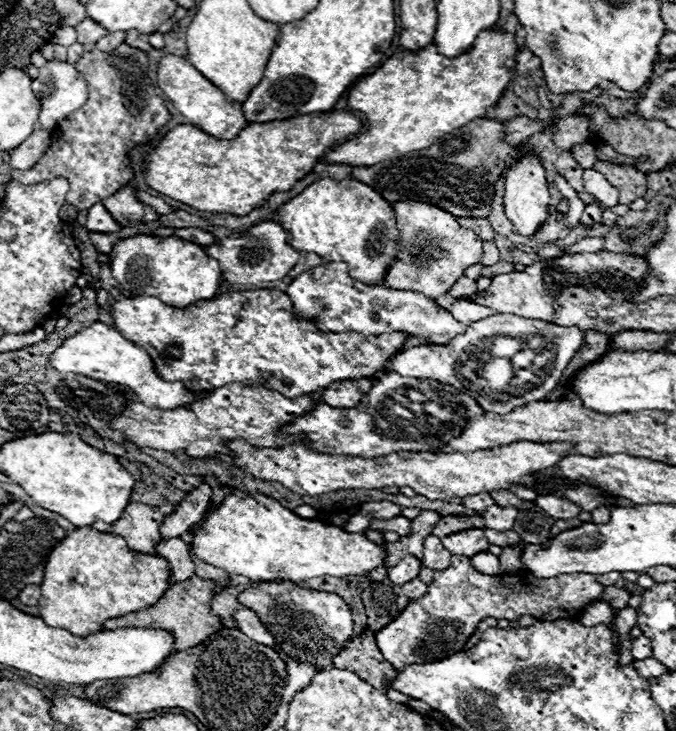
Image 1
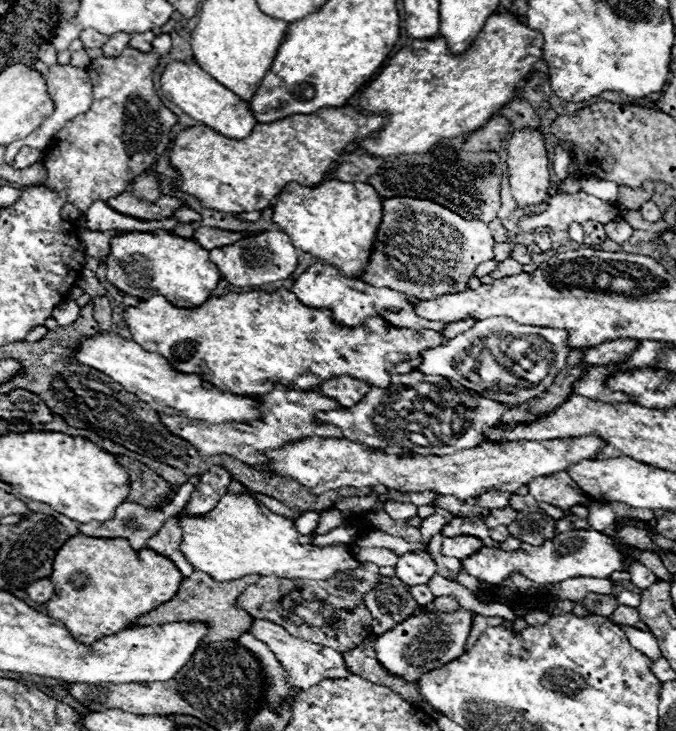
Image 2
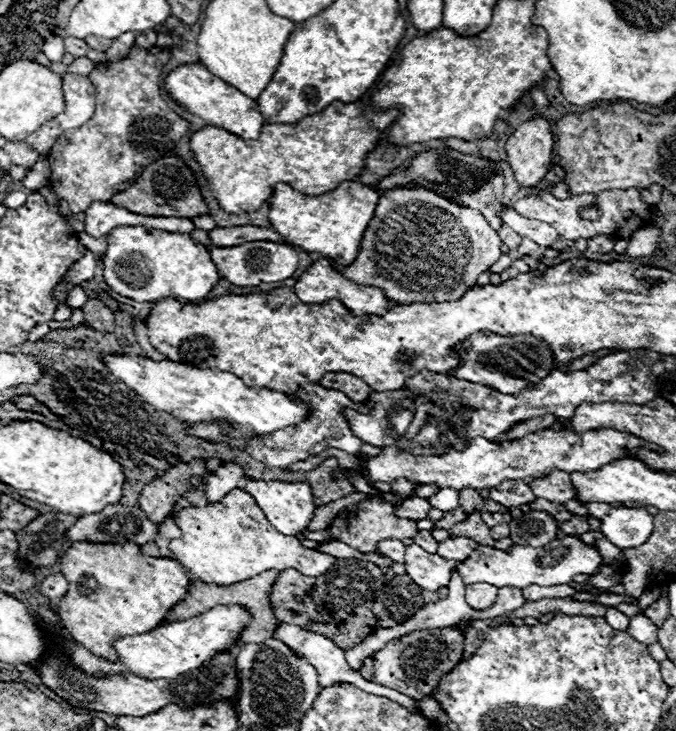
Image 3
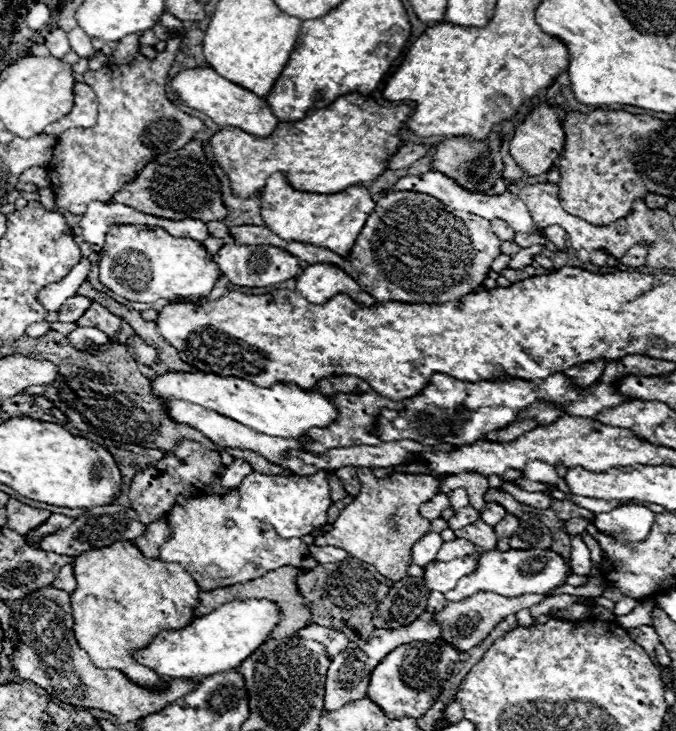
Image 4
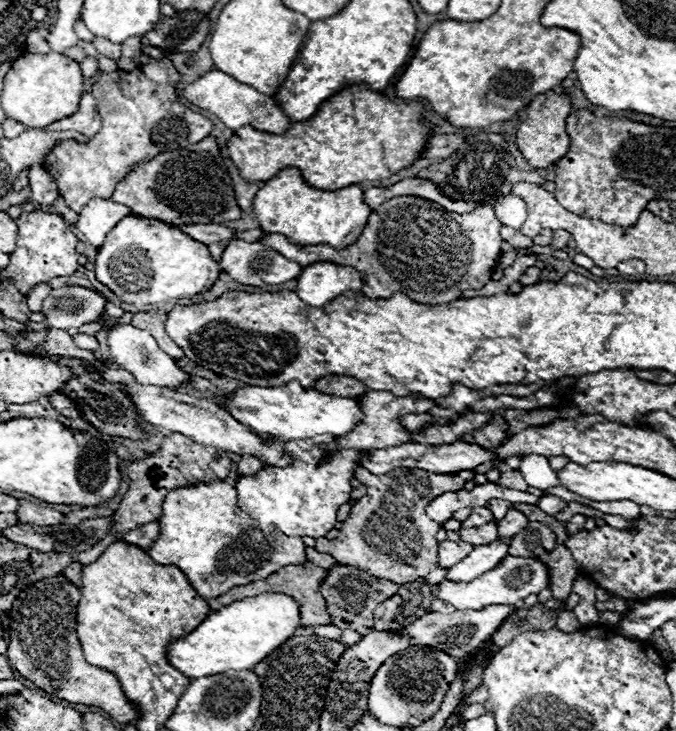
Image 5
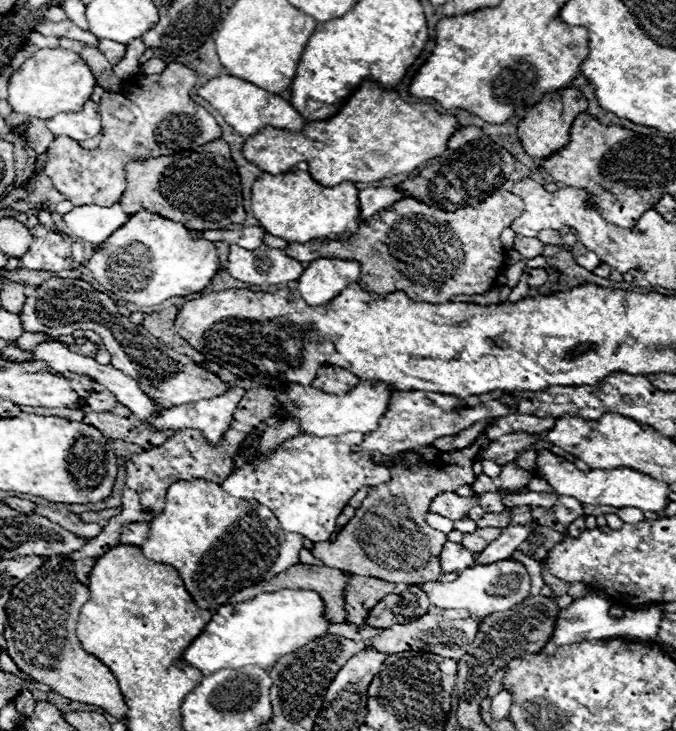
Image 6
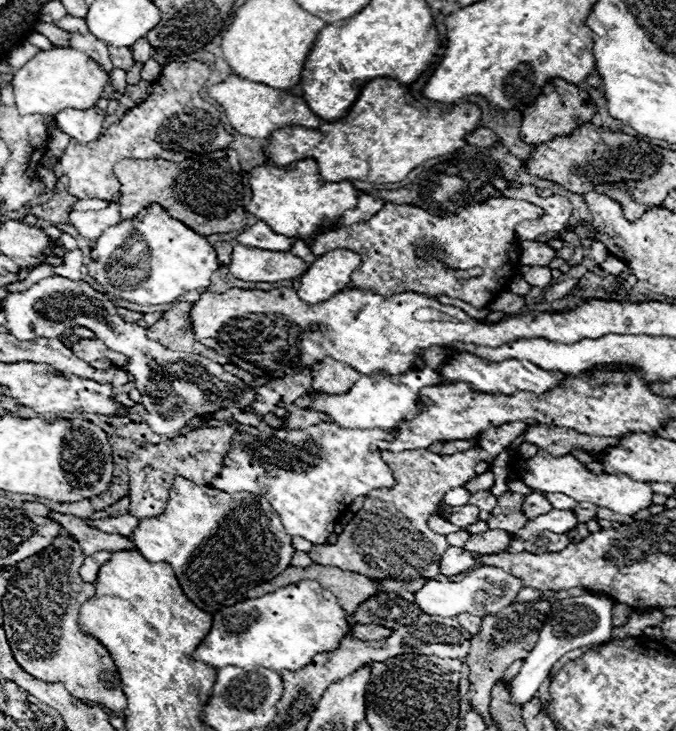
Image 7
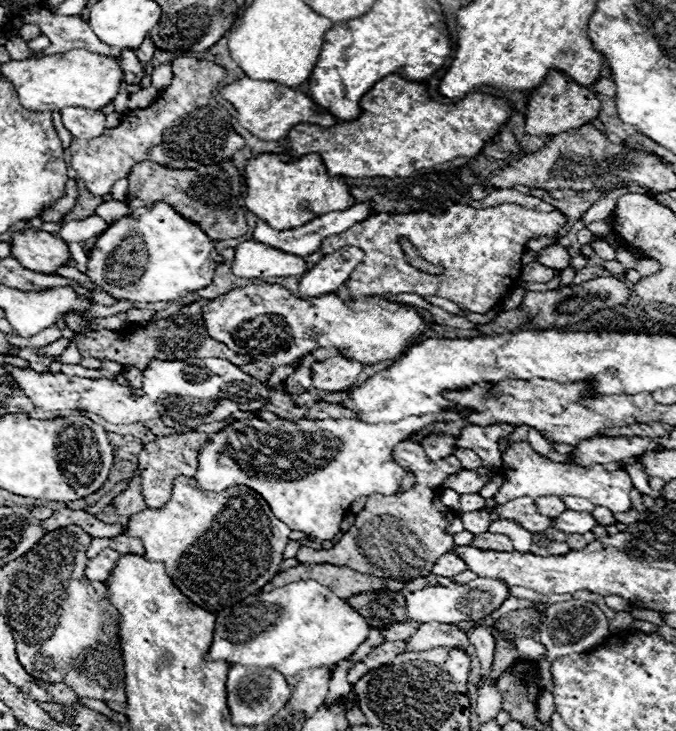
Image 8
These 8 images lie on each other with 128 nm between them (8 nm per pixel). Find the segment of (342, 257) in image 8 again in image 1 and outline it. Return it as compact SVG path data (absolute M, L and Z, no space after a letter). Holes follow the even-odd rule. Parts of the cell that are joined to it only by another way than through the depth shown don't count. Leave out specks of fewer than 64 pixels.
M324 262L306 270L288 284L286 294L292 300L294 314L316 322L318 328L330 332L404 332L406 336L424 340L428 346L444 346L458 334L464 334L470 326L454 320L446 308L420 292L368 286L350 278L344 262Z

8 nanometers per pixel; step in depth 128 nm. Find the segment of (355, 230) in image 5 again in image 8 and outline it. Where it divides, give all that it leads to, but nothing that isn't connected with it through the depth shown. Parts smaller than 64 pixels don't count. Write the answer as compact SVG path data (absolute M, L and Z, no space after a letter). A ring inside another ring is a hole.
M260 154L248 160L244 178L248 186L246 208L276 230L292 230L308 224L316 216L346 210L356 204L344 178L330 178L318 154L306 154L296 160L286 154Z

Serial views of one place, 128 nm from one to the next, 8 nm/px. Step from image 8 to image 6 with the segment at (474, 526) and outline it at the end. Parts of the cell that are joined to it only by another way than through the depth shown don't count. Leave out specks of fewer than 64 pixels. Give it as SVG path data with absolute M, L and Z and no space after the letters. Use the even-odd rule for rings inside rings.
M444 492L430 504L430 512L444 516L448 520L462 520L462 518L466 518L468 510L472 506L476 506L478 502L480 502L478 494L464 498L464 496L458 496L456 492Z

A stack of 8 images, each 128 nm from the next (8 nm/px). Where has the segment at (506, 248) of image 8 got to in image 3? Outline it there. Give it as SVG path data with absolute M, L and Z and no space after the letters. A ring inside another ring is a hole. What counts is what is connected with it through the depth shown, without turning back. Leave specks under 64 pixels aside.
M388 190L380 194L376 214L372 224L368 224L368 232L364 232L364 242L360 244L354 264L348 268L338 266L336 262L332 264L336 270L340 270L340 274L344 274L348 280L354 280L356 284L384 288L386 296L398 304L446 302L458 300L476 284L476 278L502 256L500 246L502 240L498 232L490 228L478 210L456 206L454 202L430 190ZM232 226L232 228L214 228L208 232L210 246L238 246L244 242L256 242L256 240L274 240L274 242L286 242L280 234L272 232L270 228L258 228L258 226Z

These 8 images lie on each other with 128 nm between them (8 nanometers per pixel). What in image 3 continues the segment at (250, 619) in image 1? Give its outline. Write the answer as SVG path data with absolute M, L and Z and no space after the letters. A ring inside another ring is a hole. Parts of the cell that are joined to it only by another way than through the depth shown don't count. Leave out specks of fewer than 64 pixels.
M278 624L276 626L276 630L274 630L274 634L272 634L272 638L276 638L276 640L280 640L280 642L284 642L292 652L296 652L298 656L302 656L302 658L306 658L314 668L316 668L316 674L318 674L318 684L324 688L324 686L332 686L332 684L338 684L338 682L350 682L350 684L356 684L360 690L364 690L364 692L370 692L370 694L378 694L378 696L388 696L388 698L392 698L392 700L396 700L398 704L402 704L402 706L408 706L410 710L418 710L418 706L412 702L412 698L410 696L406 696L406 694L400 694L398 690L394 690L394 688L384 688L384 686L380 686L380 684L372 684L372 682L368 682L368 680L364 680L356 670L352 670L350 666L348 666L348 662L346 662L346 658L344 658L344 650L340 650L332 640L328 640L328 638L324 638L322 634L312 634L312 632L306 632L306 630L302 630L302 628L298 628L298 626L292 626L292 624Z

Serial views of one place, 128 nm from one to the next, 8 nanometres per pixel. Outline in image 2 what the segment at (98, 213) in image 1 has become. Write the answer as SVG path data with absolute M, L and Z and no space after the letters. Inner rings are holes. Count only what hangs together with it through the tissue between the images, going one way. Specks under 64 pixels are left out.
M98 200L94 202L88 212L86 212L86 220L88 220L88 230L96 230L96 232L106 232L106 230L124 230L124 232L148 232L148 230L172 230L178 220L174 218L164 218L160 222L140 222L134 218L128 218L124 214L116 214L116 210L112 210L106 202Z

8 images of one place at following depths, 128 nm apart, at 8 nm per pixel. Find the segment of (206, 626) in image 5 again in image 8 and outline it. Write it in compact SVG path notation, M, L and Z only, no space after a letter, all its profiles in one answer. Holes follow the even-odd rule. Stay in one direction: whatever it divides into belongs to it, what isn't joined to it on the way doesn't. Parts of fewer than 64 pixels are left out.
M300 580L268 594L254 594L216 614L214 640L206 660L224 660L254 668L274 668L284 676L300 670L330 666L350 656L368 636L368 622L330 588L314 580Z

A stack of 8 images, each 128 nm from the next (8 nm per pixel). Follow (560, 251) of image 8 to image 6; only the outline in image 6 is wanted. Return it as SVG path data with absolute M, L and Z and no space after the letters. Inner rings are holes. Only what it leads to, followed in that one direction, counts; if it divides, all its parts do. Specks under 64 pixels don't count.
M516 234L514 236L514 250L518 250L524 260L532 260L532 258L536 258L536 256L542 254L544 244L538 238L520 238Z

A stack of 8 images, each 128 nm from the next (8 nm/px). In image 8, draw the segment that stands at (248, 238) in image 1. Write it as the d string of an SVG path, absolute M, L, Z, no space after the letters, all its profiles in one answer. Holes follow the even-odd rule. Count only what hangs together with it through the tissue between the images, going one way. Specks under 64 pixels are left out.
M242 242L236 246L232 272L238 278L286 278L304 276L306 262L300 256L280 252L260 242Z

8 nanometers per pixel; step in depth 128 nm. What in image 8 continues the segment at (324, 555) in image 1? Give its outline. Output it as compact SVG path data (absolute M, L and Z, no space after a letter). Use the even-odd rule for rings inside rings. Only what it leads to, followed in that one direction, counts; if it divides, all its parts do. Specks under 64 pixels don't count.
M188 476L174 480L172 498L160 510L142 510L130 516L128 536L140 538L144 556L164 562L166 574L200 608L216 614L270 582L282 564L290 530L280 522L266 500L248 486L230 486L222 492L206 492Z

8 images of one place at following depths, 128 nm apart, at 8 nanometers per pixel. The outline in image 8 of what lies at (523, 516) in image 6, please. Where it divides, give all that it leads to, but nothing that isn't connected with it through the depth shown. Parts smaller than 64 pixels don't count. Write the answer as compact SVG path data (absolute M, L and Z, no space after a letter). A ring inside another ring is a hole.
M540 496L534 500L538 514L544 514L548 518L554 518L556 514L562 514L566 510L564 502L560 498L552 498L552 496Z

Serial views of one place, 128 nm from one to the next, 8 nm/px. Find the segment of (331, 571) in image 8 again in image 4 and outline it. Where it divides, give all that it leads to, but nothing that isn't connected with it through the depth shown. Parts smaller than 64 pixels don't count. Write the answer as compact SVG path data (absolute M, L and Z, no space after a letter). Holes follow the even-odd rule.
M282 566L282 568L276 568L268 574L264 574L262 578L258 580L252 580L252 582L244 582L244 584L236 584L236 586L226 586L226 588L216 588L216 590L200 590L200 598L198 598L198 606L194 610L196 616L204 616L212 610L216 610L218 606L226 604L226 602L232 602L232 600L242 600L242 598L266 598L266 600L272 600L278 604L280 608L280 622L274 626L274 630L270 632L270 638L274 640L280 640L280 638L286 638L286 636L292 636L296 630L300 630L300 626L308 626L308 618L310 618L310 612L308 608L302 606L302 598L298 596L296 592L296 574L300 570L292 568L292 566Z

